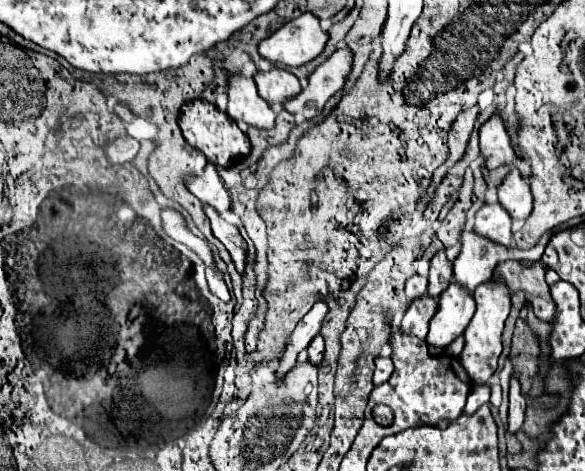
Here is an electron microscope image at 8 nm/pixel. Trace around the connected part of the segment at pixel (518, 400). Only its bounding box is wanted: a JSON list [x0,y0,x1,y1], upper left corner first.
[507,377,525,435]

